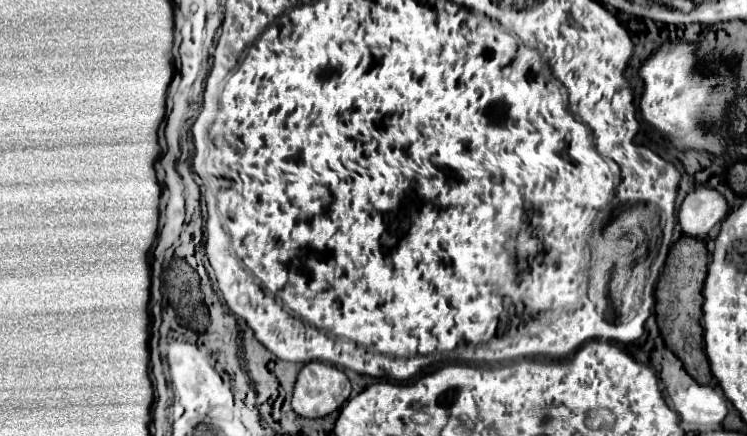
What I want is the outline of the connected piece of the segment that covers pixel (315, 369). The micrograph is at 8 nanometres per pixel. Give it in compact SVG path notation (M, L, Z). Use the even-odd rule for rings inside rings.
M307 363L295 383L291 407L297 415L317 419L325 417L347 403L351 383L347 375L327 363Z

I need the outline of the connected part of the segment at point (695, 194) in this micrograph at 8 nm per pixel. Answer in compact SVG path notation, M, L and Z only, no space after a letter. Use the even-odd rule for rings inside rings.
M697 187L691 191L679 209L679 223L687 235L705 237L713 225L727 215L727 199L711 187Z

